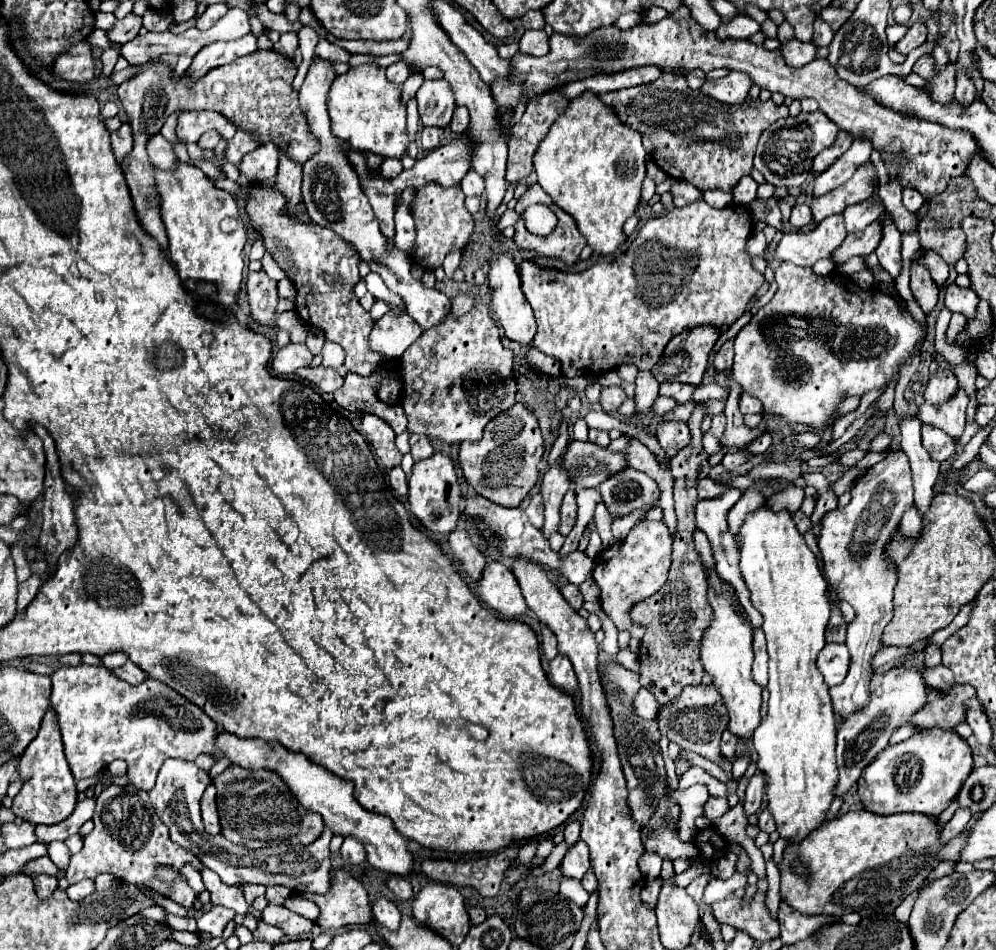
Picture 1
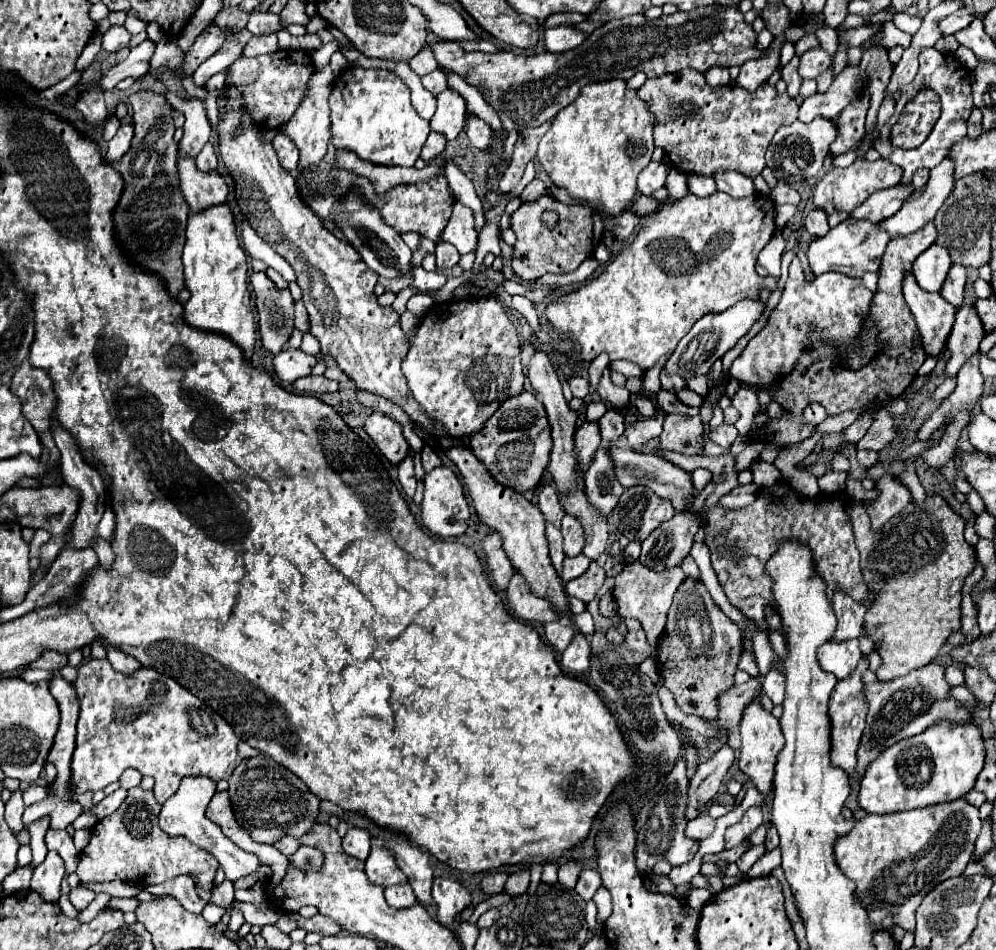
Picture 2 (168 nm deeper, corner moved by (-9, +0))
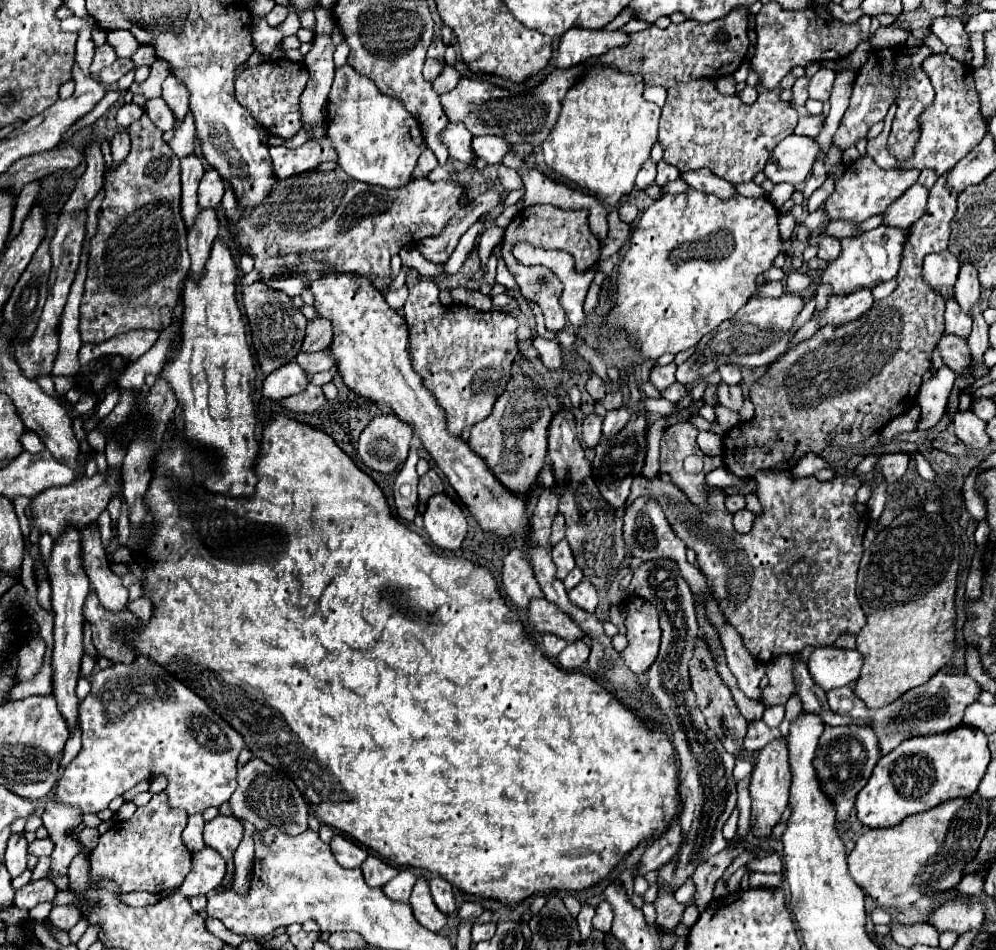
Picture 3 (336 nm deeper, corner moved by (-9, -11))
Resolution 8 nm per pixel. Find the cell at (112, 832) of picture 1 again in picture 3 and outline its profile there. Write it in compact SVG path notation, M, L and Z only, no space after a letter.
M153 795L151 801L145 807L139 807L129 821L117 823L99 837L97 849L89 853L91 879L109 877L119 883L123 893L161 893L179 887L191 871L191 851L181 841L185 825L187 811L171 811L171 807L167 807L167 795Z

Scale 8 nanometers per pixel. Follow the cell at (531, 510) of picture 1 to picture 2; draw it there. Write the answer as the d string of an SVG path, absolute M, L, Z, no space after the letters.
M550 484L544 485L544 489L539 492L537 506L539 506L539 510L547 522L551 522L555 528L561 526L561 518L565 512L563 512L563 506L559 502L559 494L555 489L552 489Z

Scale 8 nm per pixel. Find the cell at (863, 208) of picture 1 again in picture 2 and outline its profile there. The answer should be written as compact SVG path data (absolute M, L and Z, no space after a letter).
M893 186L887 190L879 190L871 198L867 198L859 208L855 208L851 216L857 220L871 220L873 224L877 224L893 216L901 208L903 200L911 196L911 192L913 186Z

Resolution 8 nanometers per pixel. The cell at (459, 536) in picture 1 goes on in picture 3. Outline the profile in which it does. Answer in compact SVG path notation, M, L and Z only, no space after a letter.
M511 549L507 553L503 565L503 585L507 599L523 609L529 607L533 597L543 597L543 591L533 575L533 567L521 549Z

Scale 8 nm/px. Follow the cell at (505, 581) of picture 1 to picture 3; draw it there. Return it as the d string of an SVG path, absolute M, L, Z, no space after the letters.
M531 599L531 607L529 607L529 623L541 631L541 633L553 633L561 639L565 639L567 643L573 643L583 635L583 631L579 629L579 625L563 611L559 611L559 607L555 607L555 603L549 603L547 599Z

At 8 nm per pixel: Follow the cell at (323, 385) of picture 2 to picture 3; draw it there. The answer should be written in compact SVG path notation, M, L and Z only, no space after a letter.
M309 383L305 391L281 399L281 405L293 413L313 413L313 411L321 409L325 403L327 401L323 397L321 387L315 387L313 383Z

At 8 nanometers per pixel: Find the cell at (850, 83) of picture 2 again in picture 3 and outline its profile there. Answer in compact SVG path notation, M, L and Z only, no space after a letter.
M807 115L807 117L801 117L801 119L797 121L793 133L797 133L797 135L807 135L807 137L815 139L821 129L823 129L823 115Z

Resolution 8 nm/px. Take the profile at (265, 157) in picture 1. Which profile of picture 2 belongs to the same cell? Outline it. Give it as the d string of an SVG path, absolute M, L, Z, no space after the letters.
M277 134L275 140L273 140L273 148L279 156L279 162L281 166L287 170L287 172L293 172L297 170L297 158L299 158L299 150L295 148L295 144L283 136L283 134Z

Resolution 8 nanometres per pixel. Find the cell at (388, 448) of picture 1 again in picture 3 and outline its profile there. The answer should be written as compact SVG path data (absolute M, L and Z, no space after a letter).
M393 413L379 415L363 429L357 451L367 467L393 473L405 463L411 437L413 427L409 423L403 423Z

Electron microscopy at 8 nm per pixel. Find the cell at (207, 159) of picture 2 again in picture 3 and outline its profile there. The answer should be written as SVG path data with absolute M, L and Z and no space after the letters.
M215 169L205 171L201 183L199 183L199 207L217 207L221 203L221 197L225 193L225 183L221 175Z

